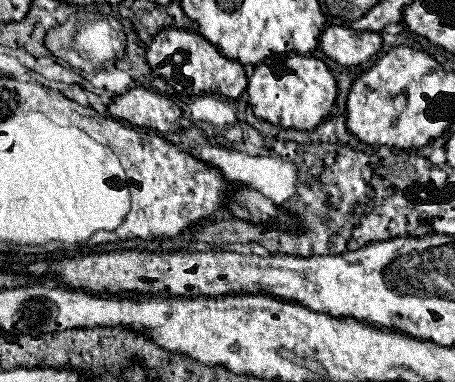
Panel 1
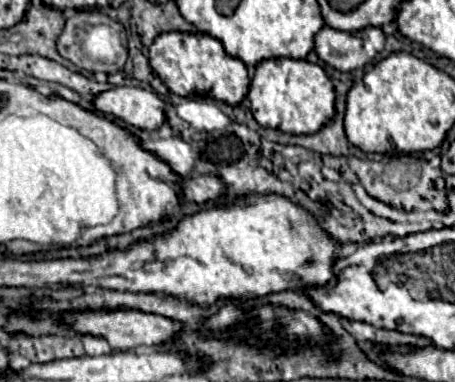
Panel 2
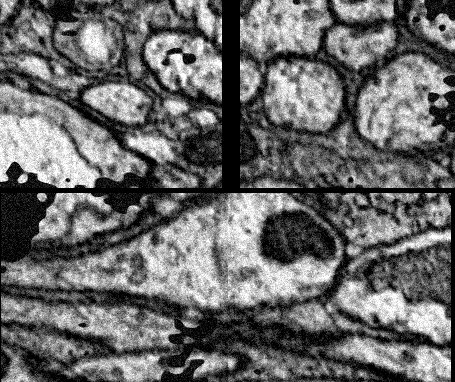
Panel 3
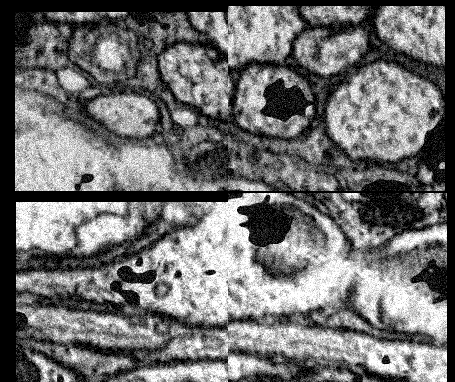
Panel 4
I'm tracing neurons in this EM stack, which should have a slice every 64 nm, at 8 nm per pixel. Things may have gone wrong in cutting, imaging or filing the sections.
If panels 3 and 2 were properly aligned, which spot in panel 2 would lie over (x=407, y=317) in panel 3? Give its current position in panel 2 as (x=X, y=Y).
(x=411, y=316)

